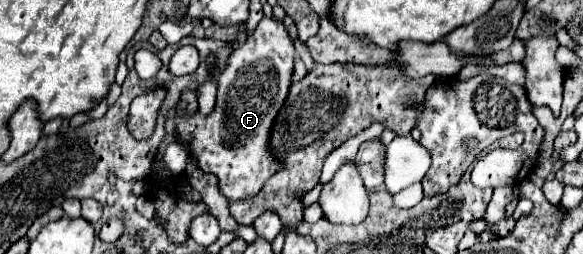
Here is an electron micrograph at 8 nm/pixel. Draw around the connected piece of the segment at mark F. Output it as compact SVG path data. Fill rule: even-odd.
M264 17L254 35L232 51L228 69L224 69L218 79L218 95L212 115L202 117L196 113L178 119L180 141L188 139L190 153L198 159L198 165L208 173L218 175L220 191L226 199L252 197L260 191L264 181L280 169L268 153L268 133L288 95L294 55L294 41L290 39L284 21Z

